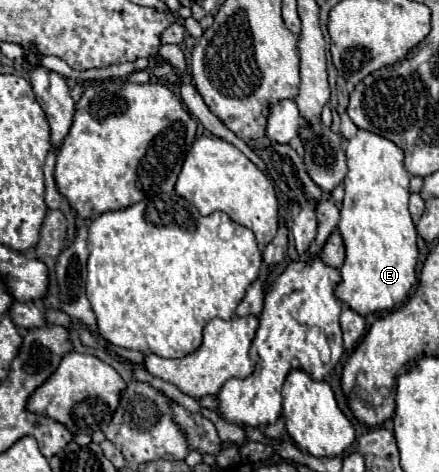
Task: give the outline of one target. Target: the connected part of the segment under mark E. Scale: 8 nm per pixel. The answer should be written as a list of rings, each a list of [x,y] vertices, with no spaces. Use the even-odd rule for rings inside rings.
[[[362,129],[346,143],[346,159],[346,195],[338,223],[346,245],[346,259],[334,295],[342,305],[366,317],[368,313],[402,305],[416,285],[416,227],[408,211],[410,173],[404,167],[404,153],[396,143]]]

